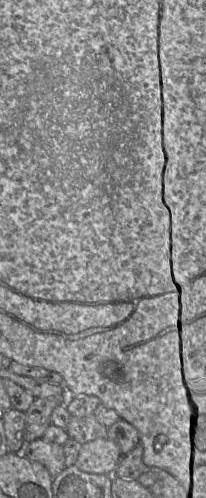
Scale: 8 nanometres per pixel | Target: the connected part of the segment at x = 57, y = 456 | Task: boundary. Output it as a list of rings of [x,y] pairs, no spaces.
[[[41,438],[24,442],[20,452],[16,454],[21,454],[28,460],[42,464],[53,479],[66,468],[63,446],[50,443]]]

